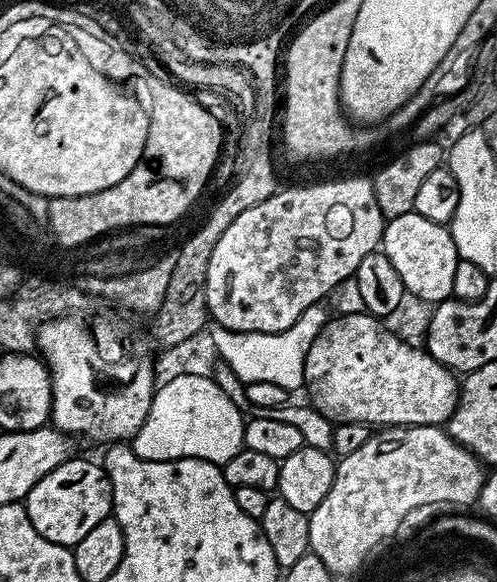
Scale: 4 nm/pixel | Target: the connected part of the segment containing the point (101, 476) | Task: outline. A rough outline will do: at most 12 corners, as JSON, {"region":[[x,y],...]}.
{"region":[[69,458],[25,507],[37,534],[74,546],[112,515],[102,463]]}

